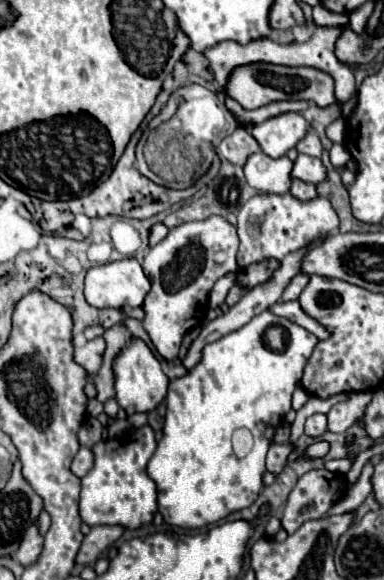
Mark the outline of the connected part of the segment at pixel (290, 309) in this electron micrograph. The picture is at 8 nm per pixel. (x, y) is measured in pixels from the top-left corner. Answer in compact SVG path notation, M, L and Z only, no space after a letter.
M297 300L271 304L271 306L269 306L269 312L273 312L275 316L285 316L287 320L293 320L295 324L299 324L299 326L303 326L305 330L309 330L311 334L315 334L319 340L325 340L325 338L329 336L319 322L315 322L313 318L309 318L309 316L301 310L301 306L299 306Z

